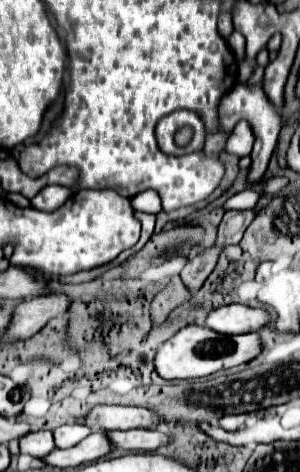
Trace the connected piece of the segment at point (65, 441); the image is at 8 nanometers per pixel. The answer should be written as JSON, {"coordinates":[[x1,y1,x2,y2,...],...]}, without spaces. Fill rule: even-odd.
{"coordinates":[[64,424,60,428,54,430,54,440,56,440,56,448,72,448,76,446,80,440,84,440,92,430,84,424]]}

